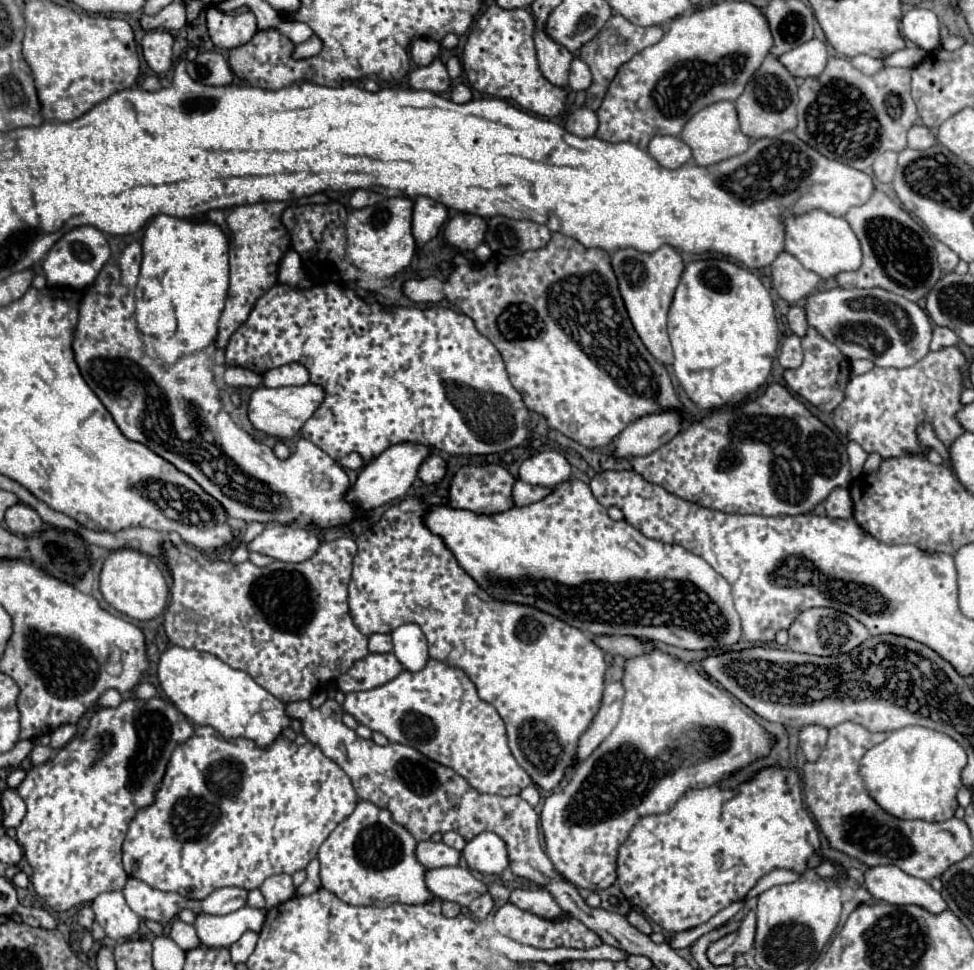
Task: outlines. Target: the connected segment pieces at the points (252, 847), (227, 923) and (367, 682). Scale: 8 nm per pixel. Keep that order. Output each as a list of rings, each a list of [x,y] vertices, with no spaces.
[[[196,727],[194,735],[186,743],[180,743],[174,749],[174,753],[168,761],[168,769],[166,769],[162,787],[156,793],[156,801],[150,807],[140,809],[136,813],[136,817],[132,819],[124,845],[122,845],[124,871],[130,877],[138,877],[156,889],[174,891],[174,893],[178,893],[182,897],[190,897],[190,899],[202,899],[220,887],[242,887],[246,891],[252,891],[252,889],[258,889],[264,883],[264,879],[268,879],[276,873],[292,875],[300,869],[306,869],[308,863],[316,857],[322,841],[332,833],[332,829],[338,823],[342,823],[354,811],[356,803],[358,803],[358,795],[352,787],[350,777],[310,741],[306,745],[296,745],[294,741],[288,741],[286,737],[278,737],[270,747],[260,749],[250,739],[228,739],[226,741],[212,727]]]
[[[242,907],[228,915],[196,915],[196,931],[204,945],[208,947],[230,947],[236,943],[246,929],[254,929],[256,933],[262,929],[262,921],[266,917],[264,909]]]
[[[368,653],[362,661],[356,661],[354,667],[348,669],[338,681],[336,687],[342,693],[352,691],[370,691],[374,687],[380,687],[388,681],[392,681],[400,671],[402,663],[396,659],[396,655],[390,653]]]

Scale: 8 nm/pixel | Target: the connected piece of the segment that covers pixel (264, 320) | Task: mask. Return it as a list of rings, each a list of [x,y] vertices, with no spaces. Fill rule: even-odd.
[[[274,285],[266,295],[258,299],[254,305],[250,317],[246,319],[244,325],[238,327],[238,331],[230,337],[230,343],[226,347],[226,365],[238,365],[244,369],[250,369],[254,373],[264,373],[268,369],[280,367],[284,363],[302,363],[310,371],[310,381],[316,385],[322,385],[326,389],[326,397],[322,405],[316,409],[316,413],[304,423],[302,427],[302,437],[312,441],[316,447],[326,451],[332,459],[342,459],[344,455],[356,451],[362,455],[366,463],[376,459],[384,449],[396,443],[412,441],[412,443],[424,443],[434,449],[452,453],[452,455],[490,455],[490,453],[504,453],[508,449],[518,447],[522,441],[516,439],[516,411],[524,411],[524,401],[522,395],[512,387],[504,361],[498,353],[498,349],[492,345],[490,339],[486,339],[476,327],[474,321],[454,309],[448,307],[428,307],[428,309],[416,309],[416,307],[382,307],[378,303],[366,303],[362,301],[350,287],[346,285],[316,285],[310,289],[300,289],[300,287],[290,287],[290,285]]]

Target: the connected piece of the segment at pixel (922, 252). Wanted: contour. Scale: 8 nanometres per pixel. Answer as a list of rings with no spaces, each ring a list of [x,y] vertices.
[[[874,191],[866,205],[854,207],[844,217],[862,243],[864,261],[854,273],[840,273],[838,285],[842,289],[882,287],[890,293],[902,295],[910,301],[922,299],[940,279],[940,265],[936,259],[934,239],[908,215],[908,211],[894,203],[886,193]]]

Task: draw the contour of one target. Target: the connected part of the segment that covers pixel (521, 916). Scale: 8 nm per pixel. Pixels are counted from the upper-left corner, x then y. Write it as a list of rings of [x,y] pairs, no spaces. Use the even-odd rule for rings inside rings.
[[[504,903],[496,913],[494,913],[494,927],[498,933],[524,943],[524,945],[532,945],[532,947],[540,947],[540,949],[552,949],[556,947],[556,943],[562,941],[564,947],[574,947],[574,949],[590,949],[594,945],[600,945],[600,937],[596,933],[592,933],[586,925],[582,925],[576,919],[562,919],[562,921],[546,921],[534,913],[522,911],[512,903]]]

